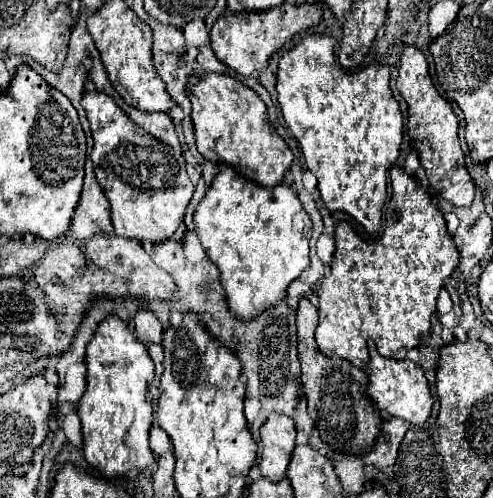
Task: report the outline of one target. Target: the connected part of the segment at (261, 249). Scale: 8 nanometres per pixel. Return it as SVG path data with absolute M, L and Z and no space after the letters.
M226 167L200 201L194 225L206 255L220 269L228 311L242 321L284 301L288 285L310 267L308 233L312 221L296 193L284 183L270 189L260 187Z

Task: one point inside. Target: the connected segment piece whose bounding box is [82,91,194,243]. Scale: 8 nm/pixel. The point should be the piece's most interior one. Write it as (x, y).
(147, 184)

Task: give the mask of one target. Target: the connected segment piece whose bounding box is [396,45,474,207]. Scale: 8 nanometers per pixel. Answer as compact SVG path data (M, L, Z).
M406 47L400 59L400 75L396 83L400 95L408 103L408 135L412 149L418 151L420 163L426 171L426 177L434 191L442 195L454 207L468 207L474 201L474 183L466 171L464 153L458 141L458 117L452 111L450 103L440 97L432 77L428 73L426 57L416 47Z

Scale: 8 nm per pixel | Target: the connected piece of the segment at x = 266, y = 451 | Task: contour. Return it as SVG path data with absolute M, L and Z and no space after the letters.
M278 413L270 415L268 421L262 425L260 433L262 433L262 461L260 461L262 477L270 481L280 481L286 477L286 469L296 449L294 421Z

